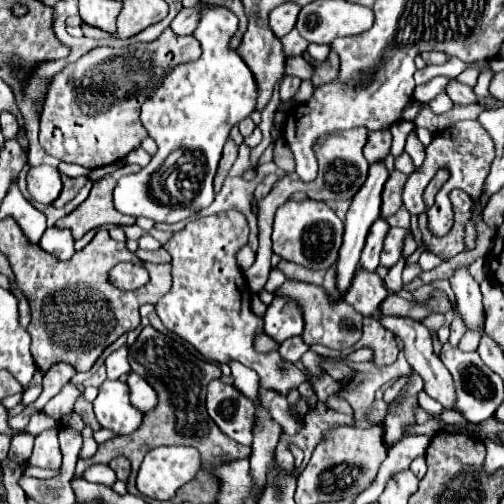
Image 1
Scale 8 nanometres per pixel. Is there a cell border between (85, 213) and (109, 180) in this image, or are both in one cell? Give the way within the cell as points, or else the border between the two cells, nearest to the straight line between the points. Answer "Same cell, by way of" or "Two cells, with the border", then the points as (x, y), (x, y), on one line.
Same cell, by way of (88, 208)

